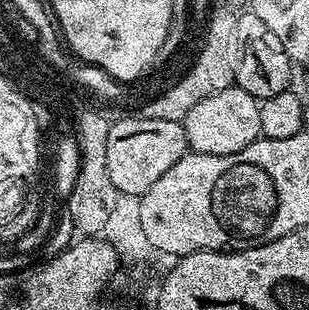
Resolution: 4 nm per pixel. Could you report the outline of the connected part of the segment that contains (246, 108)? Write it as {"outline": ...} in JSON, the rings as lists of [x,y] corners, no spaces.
{"outline":[[[234,86],[201,98],[181,121],[188,149],[201,154],[224,156],[249,146],[261,136],[259,105],[260,101],[253,94]]]}

